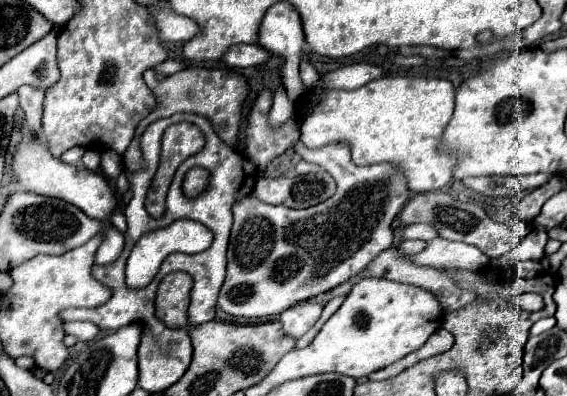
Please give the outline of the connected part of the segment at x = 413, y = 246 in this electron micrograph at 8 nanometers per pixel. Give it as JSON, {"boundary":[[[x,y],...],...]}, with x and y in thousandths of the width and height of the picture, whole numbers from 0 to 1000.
{"boundary":[[[709,609],[702,619],[702,629],[713,639],[713,644],[730,644],[730,639],[741,639],[748,629],[748,609]]]}

